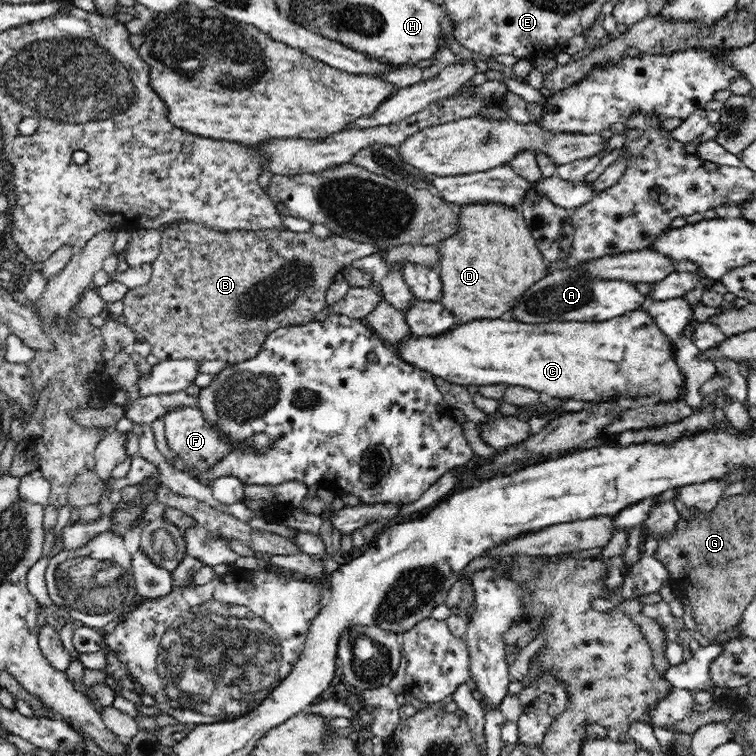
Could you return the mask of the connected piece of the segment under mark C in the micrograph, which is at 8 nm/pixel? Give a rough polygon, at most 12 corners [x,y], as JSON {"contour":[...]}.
{"contour":[[644,309],[602,322],[500,318],[394,344],[465,387],[562,400],[683,400]]}

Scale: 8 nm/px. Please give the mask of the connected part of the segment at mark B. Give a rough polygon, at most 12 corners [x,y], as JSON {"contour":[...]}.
{"contour":[[162,230],[123,298],[160,361],[234,364],[378,245]]}

